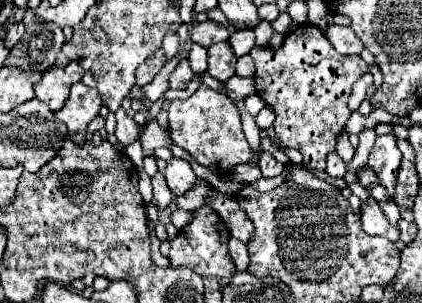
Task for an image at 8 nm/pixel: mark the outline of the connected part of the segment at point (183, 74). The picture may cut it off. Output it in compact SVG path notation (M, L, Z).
M182 58L180 64L174 68L174 72L170 74L170 88L180 88L180 90L184 90L184 88L190 84L192 76L194 76L194 72L192 72L188 60Z

